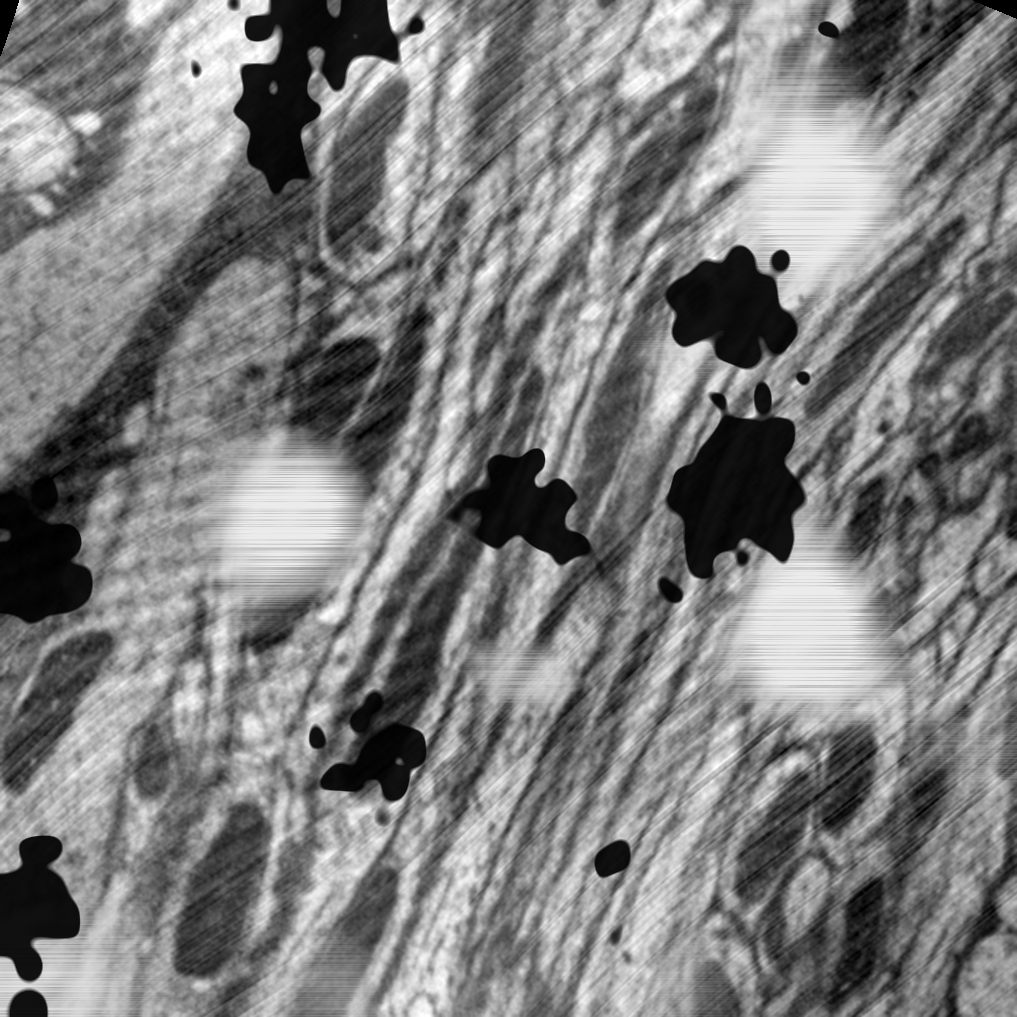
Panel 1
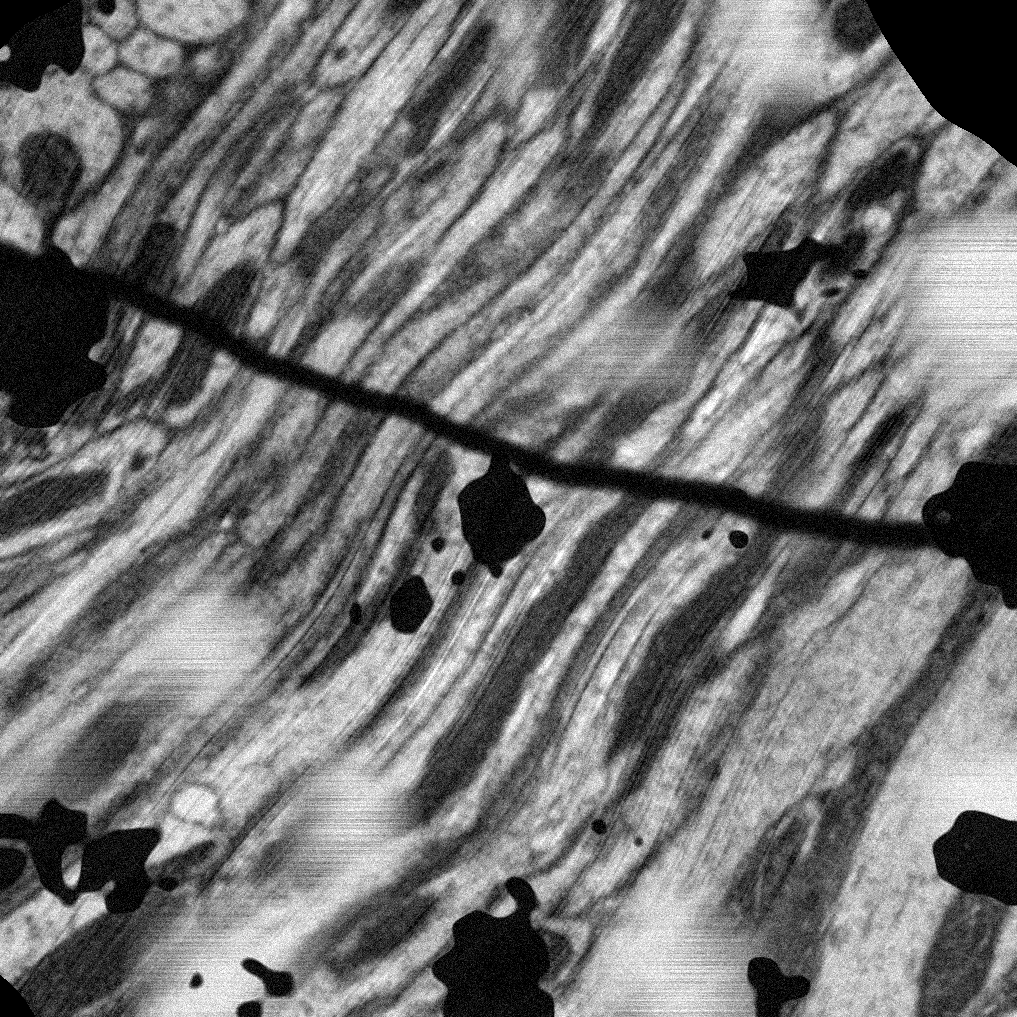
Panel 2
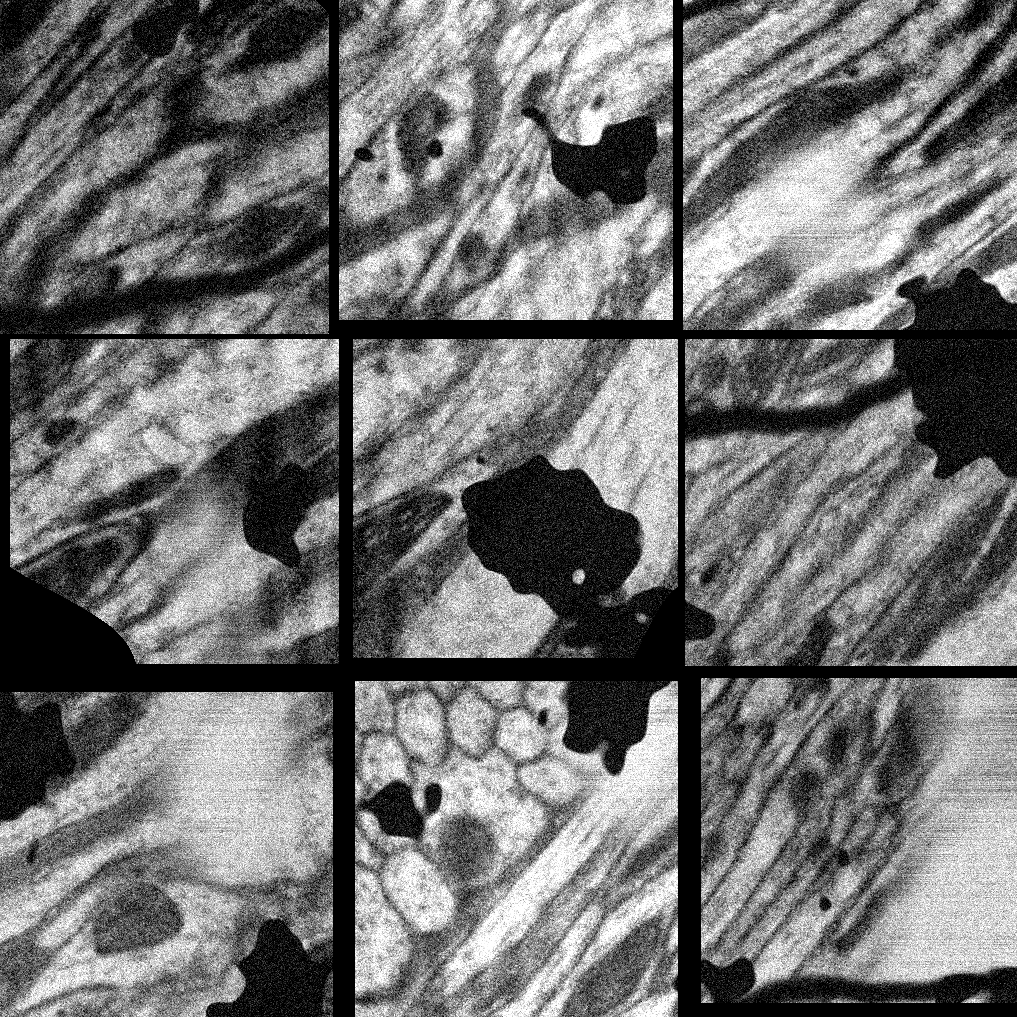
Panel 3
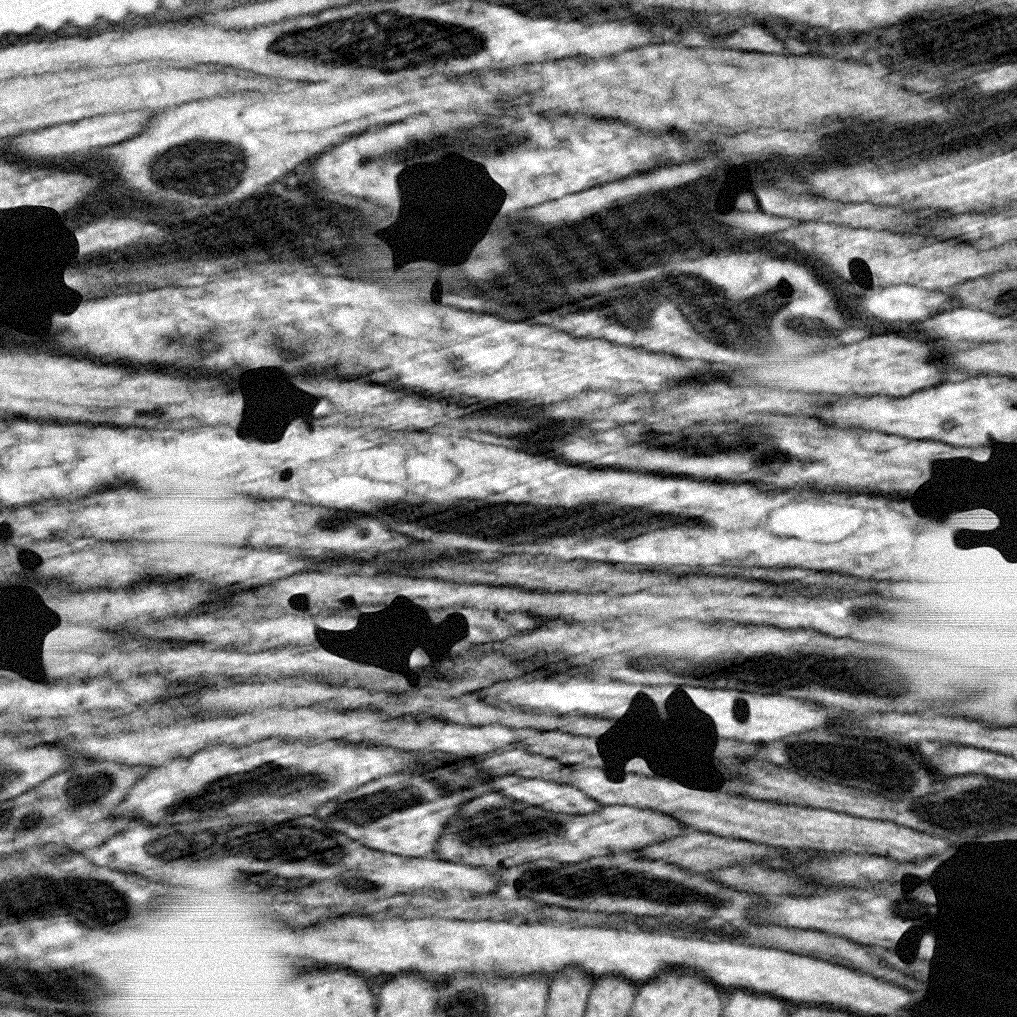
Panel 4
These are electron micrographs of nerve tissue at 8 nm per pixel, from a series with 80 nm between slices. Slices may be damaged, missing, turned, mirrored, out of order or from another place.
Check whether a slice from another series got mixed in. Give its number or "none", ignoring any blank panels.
none

